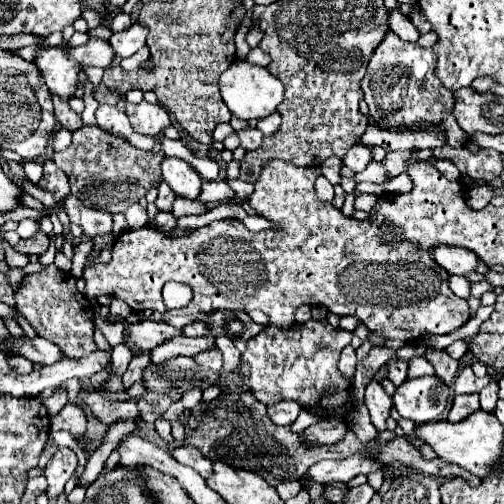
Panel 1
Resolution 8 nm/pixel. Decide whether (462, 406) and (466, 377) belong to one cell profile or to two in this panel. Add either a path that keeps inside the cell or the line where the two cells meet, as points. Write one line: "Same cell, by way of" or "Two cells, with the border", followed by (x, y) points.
Two cells, with the border (453, 394), (478, 394)

